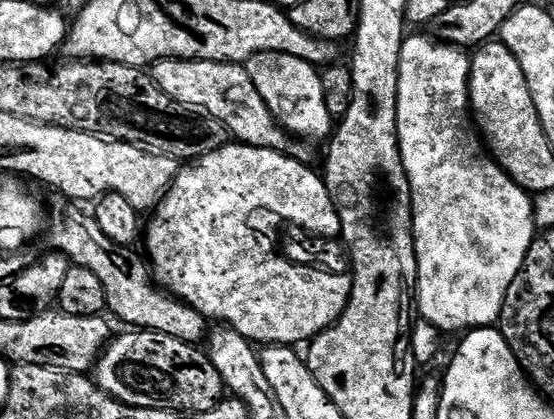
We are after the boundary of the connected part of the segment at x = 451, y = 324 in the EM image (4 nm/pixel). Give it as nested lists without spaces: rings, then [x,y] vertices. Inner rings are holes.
[[[408,36],[403,42],[401,47],[401,55],[399,56],[399,82],[397,83],[397,115],[395,116],[395,134],[399,140],[399,154],[401,155],[401,163],[403,164],[403,170],[407,176],[407,193],[409,194],[409,208],[411,210],[411,230],[415,236],[415,260],[413,262],[413,273],[415,269],[415,285],[419,288],[419,313],[424,322],[428,325],[434,325],[436,329],[442,331],[444,334],[447,333],[459,333],[462,334],[464,331],[470,331],[473,329],[486,329],[494,326],[498,322],[499,316],[501,315],[501,307],[505,303],[505,295],[509,291],[509,287],[513,283],[513,279],[517,279],[517,275],[523,269],[523,264],[527,258],[527,252],[531,246],[531,242],[535,240],[537,236],[537,226],[535,223],[535,207],[533,204],[532,194],[528,193],[527,190],[520,187],[520,185],[507,174],[503,168],[497,164],[494,157],[491,156],[490,152],[485,148],[484,142],[481,140],[480,134],[477,132],[476,126],[473,124],[473,114],[470,110],[471,107],[471,96],[469,95],[469,79],[471,78],[471,57],[468,56],[464,50],[455,48],[454,45],[444,45],[438,40],[432,39],[430,41],[427,37],[411,37]],[[435,229],[435,241],[431,241],[429,245],[425,245],[425,231],[429,235],[429,231]]]

